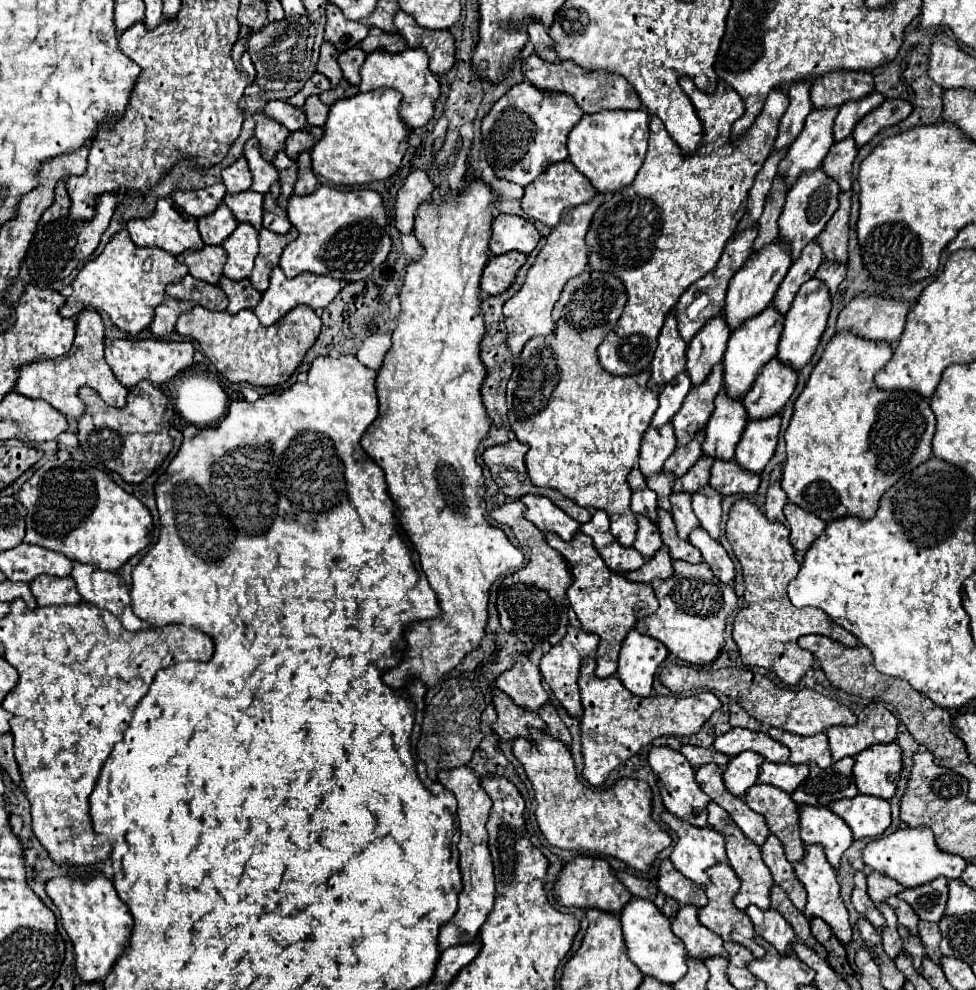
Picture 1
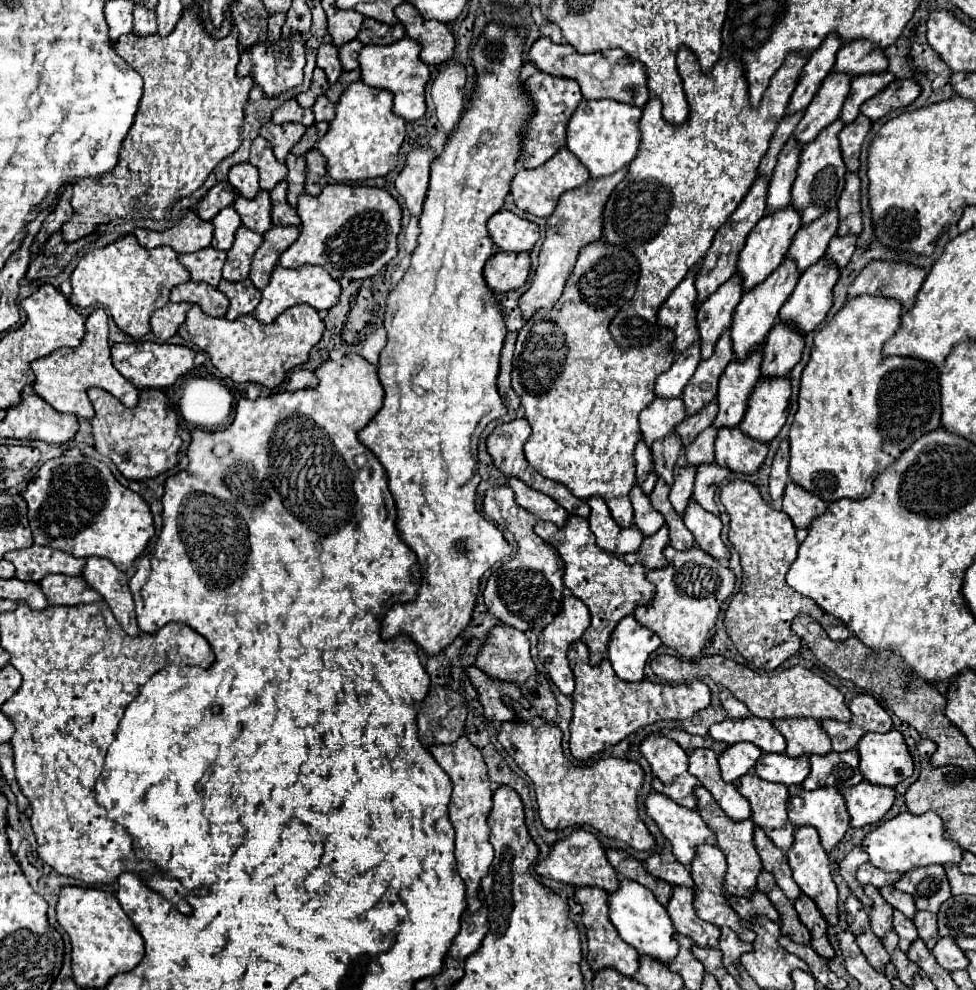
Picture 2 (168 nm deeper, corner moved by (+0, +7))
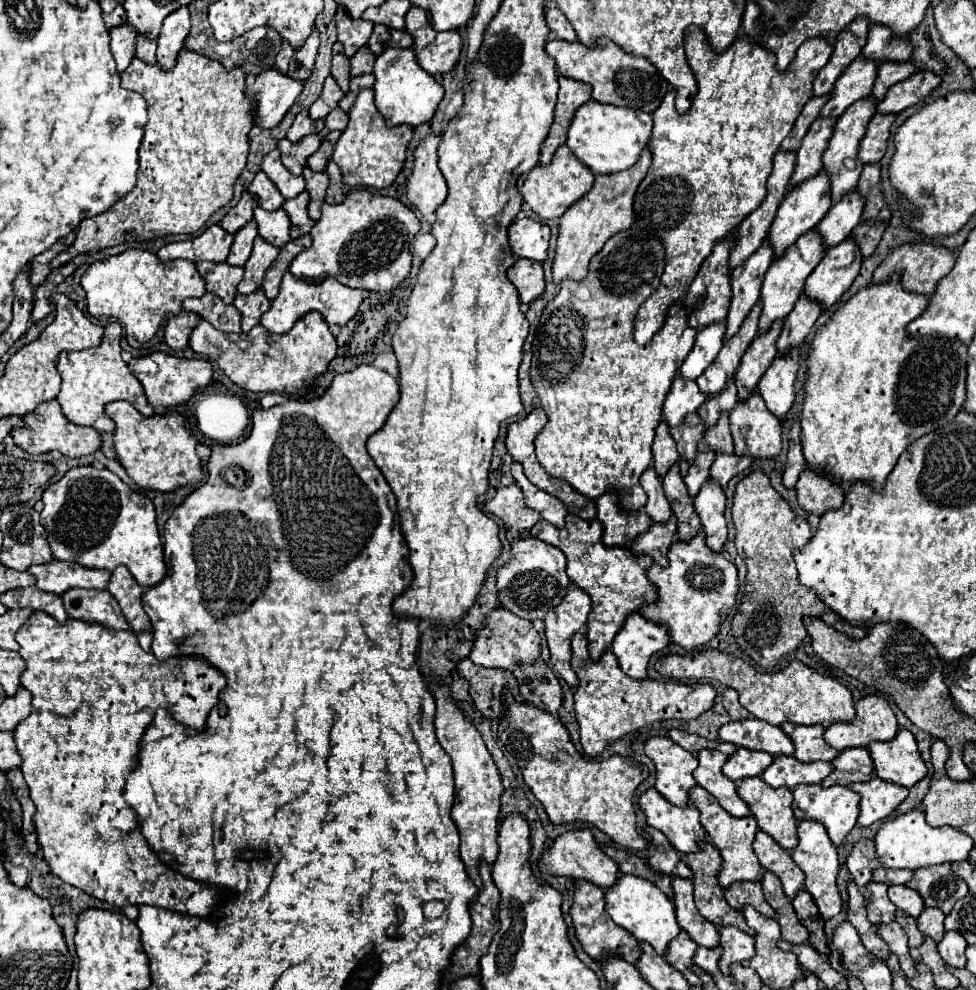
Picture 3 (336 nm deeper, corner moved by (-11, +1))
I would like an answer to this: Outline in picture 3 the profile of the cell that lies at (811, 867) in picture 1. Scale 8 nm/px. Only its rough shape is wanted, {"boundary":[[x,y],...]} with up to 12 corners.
{"boundary":[[798,821],[794,863],[824,919],[840,913],[838,853],[824,825]]}

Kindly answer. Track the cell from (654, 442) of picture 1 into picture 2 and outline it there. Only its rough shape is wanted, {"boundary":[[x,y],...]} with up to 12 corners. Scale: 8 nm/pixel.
{"boundary":[[655,399],[639,415],[645,445],[683,419],[681,399]]}

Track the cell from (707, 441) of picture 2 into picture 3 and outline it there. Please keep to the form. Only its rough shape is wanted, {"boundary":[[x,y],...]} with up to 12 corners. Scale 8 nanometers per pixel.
{"boundary":[[728,413],[704,431],[708,449],[734,453]]}

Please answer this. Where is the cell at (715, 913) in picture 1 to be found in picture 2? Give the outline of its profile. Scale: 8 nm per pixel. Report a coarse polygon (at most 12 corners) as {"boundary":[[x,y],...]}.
{"boundary":[[715,845],[697,847],[691,877],[695,911],[743,941],[755,933],[729,907],[723,881],[727,859]]}

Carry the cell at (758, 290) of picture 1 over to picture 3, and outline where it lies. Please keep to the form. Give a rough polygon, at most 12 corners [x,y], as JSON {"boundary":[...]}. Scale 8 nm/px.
{"boundary":[[822,171],[786,193],[768,233],[780,257],[832,207]]}

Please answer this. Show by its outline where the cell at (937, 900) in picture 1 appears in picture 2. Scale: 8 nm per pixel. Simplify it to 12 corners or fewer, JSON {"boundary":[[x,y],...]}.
{"boundary":[[941,865],[913,869],[895,887],[937,913],[951,897]]}

